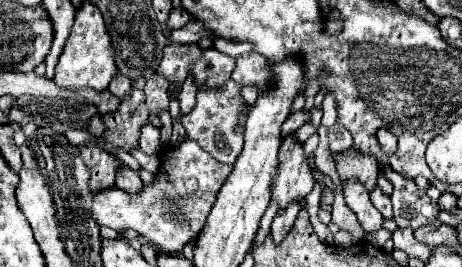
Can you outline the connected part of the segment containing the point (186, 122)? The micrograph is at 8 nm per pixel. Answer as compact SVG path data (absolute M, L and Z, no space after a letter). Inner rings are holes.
M229 80L225 86L213 90L213 88L199 88L197 90L197 104L195 108L181 118L181 124L187 132L187 138L195 140L207 154L211 154L215 160L223 164L235 164L237 156L243 150L243 134L235 132L235 128L241 124L241 114L247 108L247 102L243 100L241 84Z

